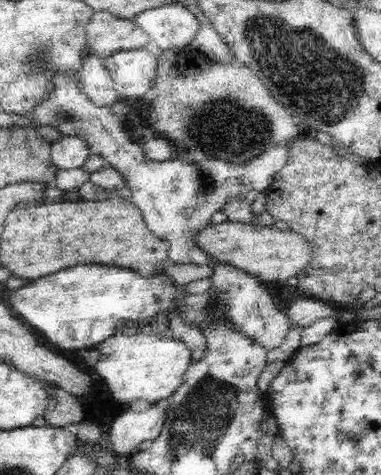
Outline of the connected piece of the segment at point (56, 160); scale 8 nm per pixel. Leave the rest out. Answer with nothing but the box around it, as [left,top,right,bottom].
[51,138,91,170]

